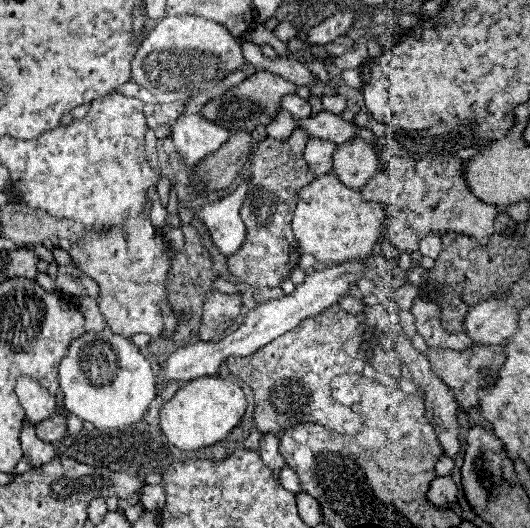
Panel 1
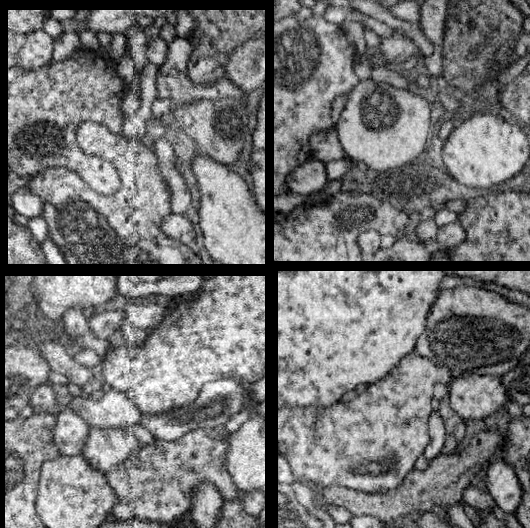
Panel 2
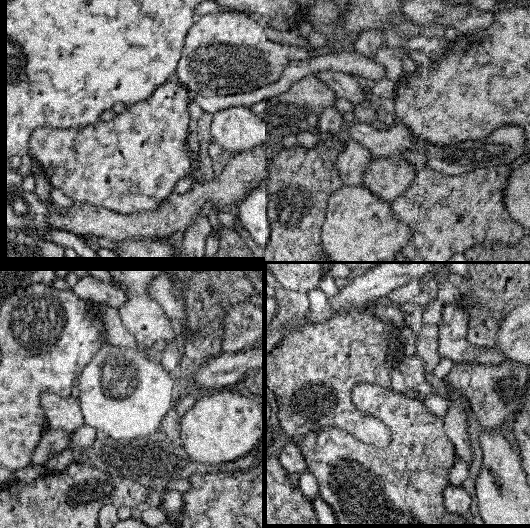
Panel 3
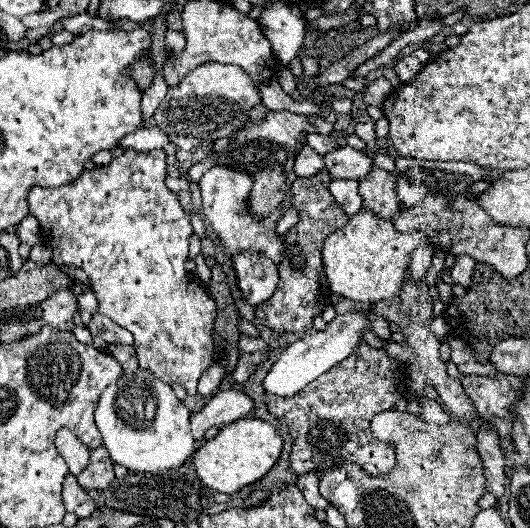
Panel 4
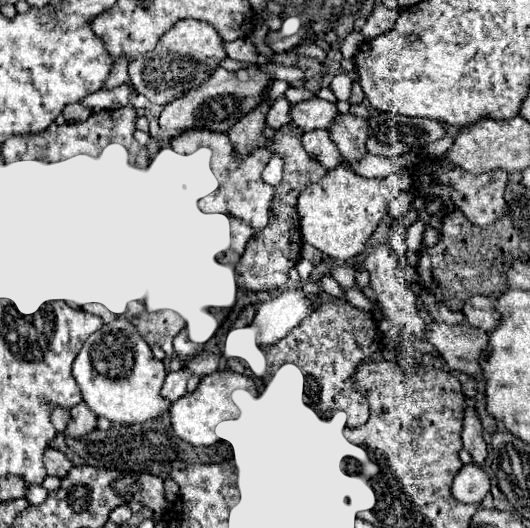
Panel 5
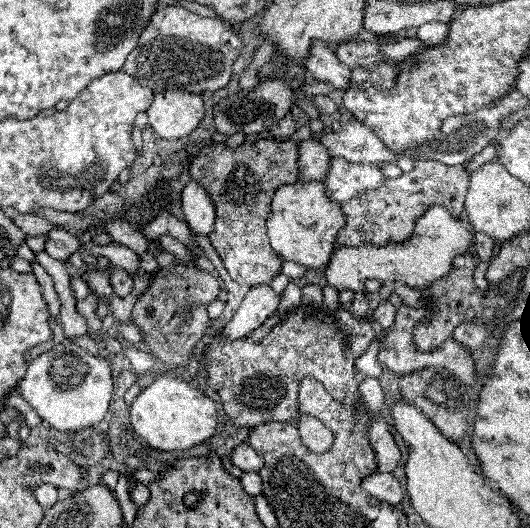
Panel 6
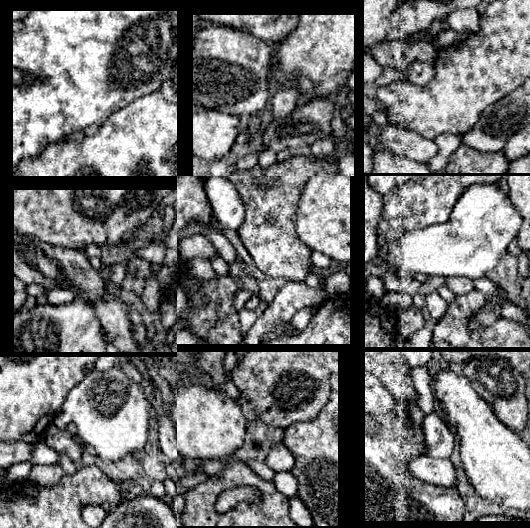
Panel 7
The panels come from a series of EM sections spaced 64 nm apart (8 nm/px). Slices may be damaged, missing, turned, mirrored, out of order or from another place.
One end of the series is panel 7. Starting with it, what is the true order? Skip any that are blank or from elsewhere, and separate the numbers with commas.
7, 6, 2, 3, 1, 4, 5

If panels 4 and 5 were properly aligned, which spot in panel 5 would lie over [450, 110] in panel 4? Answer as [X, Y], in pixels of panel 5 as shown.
[425, 62]

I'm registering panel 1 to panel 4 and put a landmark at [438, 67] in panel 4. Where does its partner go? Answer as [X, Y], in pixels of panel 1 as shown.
[415, 33]

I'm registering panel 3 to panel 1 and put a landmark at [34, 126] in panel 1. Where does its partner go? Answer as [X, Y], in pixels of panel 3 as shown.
[72, 116]

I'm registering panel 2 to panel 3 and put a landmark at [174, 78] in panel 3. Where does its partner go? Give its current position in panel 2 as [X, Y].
[412, 354]

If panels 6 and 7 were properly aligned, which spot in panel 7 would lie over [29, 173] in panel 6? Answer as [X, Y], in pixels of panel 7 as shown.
[70, 202]

